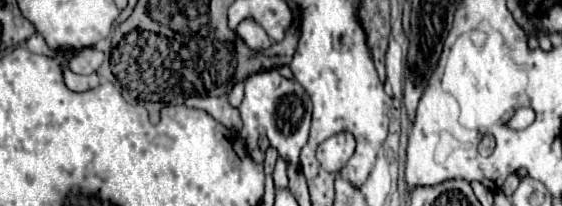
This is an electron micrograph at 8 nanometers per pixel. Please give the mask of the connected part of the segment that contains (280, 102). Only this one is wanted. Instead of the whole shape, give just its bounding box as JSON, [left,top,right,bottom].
[239,69,311,163]

